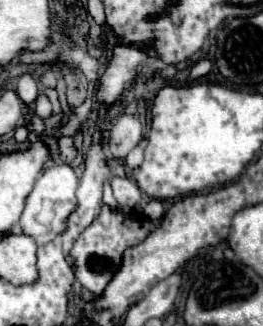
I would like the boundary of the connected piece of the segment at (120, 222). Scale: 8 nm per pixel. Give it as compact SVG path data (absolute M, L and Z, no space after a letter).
M103 203L99 215L93 219L93 223L79 235L79 239L73 243L71 253L67 255L67 261L77 277L77 281L89 289L93 295L101 295L105 285L111 281L113 273L119 269L121 265L121 253L127 247L133 247L137 243L141 243L151 231L155 229L155 223L147 217L135 219L131 215L125 215L123 209L111 209L109 205Z

